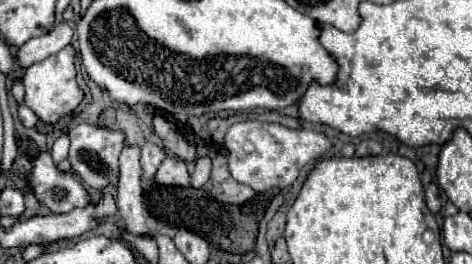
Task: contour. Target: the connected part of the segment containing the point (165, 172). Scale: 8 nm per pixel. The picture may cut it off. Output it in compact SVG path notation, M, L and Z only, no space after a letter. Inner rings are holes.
M169 155L157 175L155 175L155 181L161 183L161 185L179 185L179 187L189 187L191 185L191 175L187 171L187 163L183 159L177 159L173 155Z

